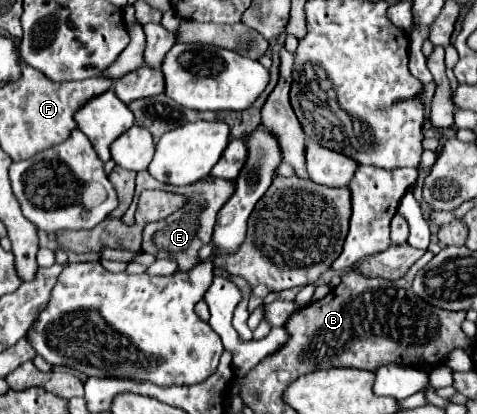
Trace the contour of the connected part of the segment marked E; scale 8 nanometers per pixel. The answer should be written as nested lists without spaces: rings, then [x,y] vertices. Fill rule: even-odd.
[[[146,170],[138,172],[136,178],[136,194],[134,194],[134,202],[138,200],[142,190],[150,190],[150,188],[158,188],[158,190],[166,190],[166,192],[176,192],[176,194],[184,194],[188,196],[188,204],[178,210],[176,214],[168,216],[166,220],[160,222],[152,222],[144,228],[144,240],[142,240],[142,252],[150,252],[156,258],[174,258],[180,266],[180,270],[190,270],[192,266],[200,264],[198,250],[210,242],[212,236],[212,228],[216,224],[216,214],[218,210],[226,204],[226,200],[234,194],[234,180],[222,180],[222,178],[204,178],[202,182],[194,182],[190,186],[166,186],[158,180],[154,180]]]

